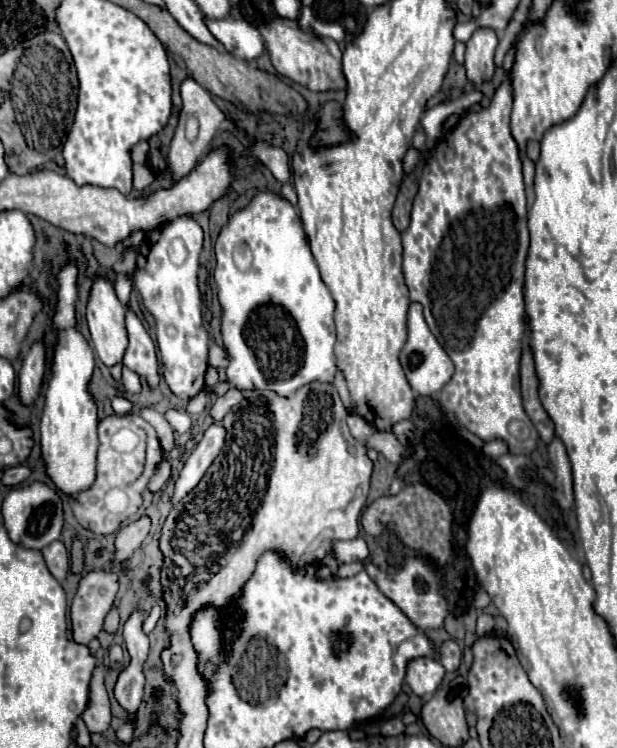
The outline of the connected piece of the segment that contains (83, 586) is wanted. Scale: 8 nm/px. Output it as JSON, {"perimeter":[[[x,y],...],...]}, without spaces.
{"perimeter":[[[89,572],[77,588],[71,604],[71,630],[77,644],[89,644],[101,630],[117,594],[117,576],[109,572]]]}

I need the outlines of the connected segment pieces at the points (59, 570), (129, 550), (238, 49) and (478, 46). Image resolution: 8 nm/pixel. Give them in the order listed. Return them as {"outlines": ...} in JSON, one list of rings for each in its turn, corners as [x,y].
{"outlines":[[[[55,540],[47,548],[43,548],[41,552],[43,552],[43,558],[47,562],[49,572],[57,580],[65,580],[65,576],[69,572],[69,556],[67,556],[67,550],[65,550],[63,542],[61,540]]],[[[141,516],[139,520],[123,526],[123,530],[117,532],[117,540],[115,540],[115,546],[117,546],[115,560],[117,562],[129,560],[133,556],[133,552],[143,544],[149,530],[151,530],[151,518],[149,516]]],[[[207,18],[207,26],[211,34],[223,44],[223,48],[241,60],[257,60],[265,52],[265,40],[259,28],[251,26],[245,20],[237,18],[223,18],[211,20]]],[[[477,28],[465,44],[465,70],[467,80],[475,86],[489,82],[495,74],[493,54],[497,48],[497,36],[491,28]]]]}

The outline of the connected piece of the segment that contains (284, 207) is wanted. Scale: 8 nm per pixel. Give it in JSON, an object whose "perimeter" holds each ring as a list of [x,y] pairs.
{"perimeter":[[[261,192],[257,194],[251,204],[239,212],[235,212],[229,222],[221,228],[221,234],[215,242],[215,256],[217,256],[217,264],[215,264],[215,284],[217,284],[217,298],[221,304],[221,338],[227,350],[227,382],[233,388],[239,390],[271,390],[279,396],[293,396],[301,386],[311,384],[311,382],[327,382],[331,384],[335,378],[335,356],[333,356],[333,344],[336,342],[335,322],[333,322],[333,310],[335,310],[335,302],[331,292],[327,290],[327,286],[323,284],[321,276],[319,276],[319,268],[313,260],[313,254],[309,250],[309,244],[305,240],[305,232],[301,226],[301,220],[297,216],[297,210],[293,208],[293,204],[289,204],[287,200],[283,200],[277,194],[271,192]]]}

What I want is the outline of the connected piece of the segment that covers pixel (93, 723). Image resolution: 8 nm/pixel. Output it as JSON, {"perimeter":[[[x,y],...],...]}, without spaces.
{"perimeter":[[[97,654],[97,666],[93,670],[91,682],[89,682],[89,702],[87,708],[83,710],[81,718],[85,726],[91,732],[105,732],[111,722],[111,712],[109,712],[109,696],[103,686],[103,654]]]}

